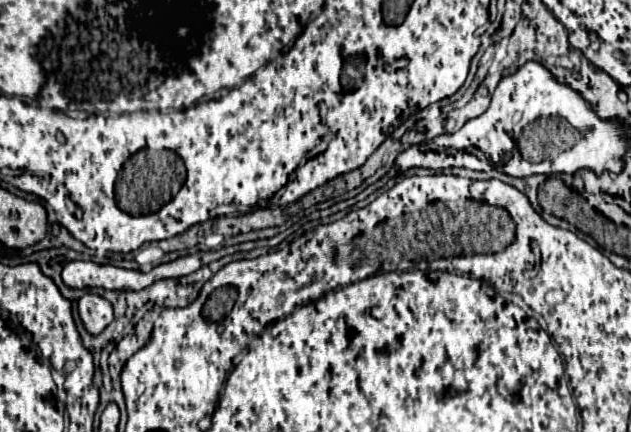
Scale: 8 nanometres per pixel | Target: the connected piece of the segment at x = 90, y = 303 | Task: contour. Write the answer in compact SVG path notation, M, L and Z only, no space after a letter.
M85 293L79 299L79 315L85 329L91 335L99 335L113 321L113 307L107 299L93 293Z

